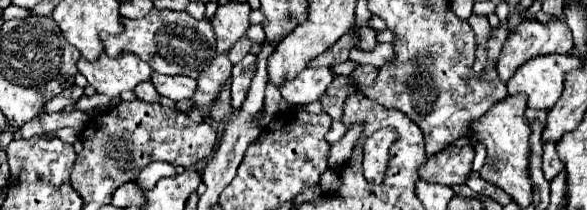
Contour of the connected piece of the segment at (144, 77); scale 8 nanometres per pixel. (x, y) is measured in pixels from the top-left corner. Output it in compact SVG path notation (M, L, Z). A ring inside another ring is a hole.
M101 55L97 63L89 63L81 57L77 67L87 77L89 85L111 99L127 89L135 89L143 81L149 81L153 73L149 63L137 59L137 55L121 55L119 59Z

